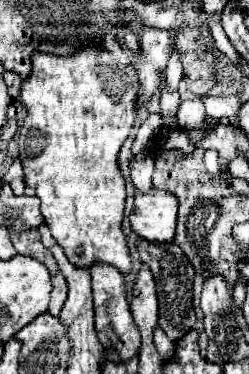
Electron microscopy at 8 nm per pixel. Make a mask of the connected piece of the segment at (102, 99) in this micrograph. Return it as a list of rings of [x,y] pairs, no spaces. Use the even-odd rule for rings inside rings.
[[[107,38],[101,48],[83,48],[73,56],[53,56],[35,52],[33,72],[21,88],[21,100],[27,108],[27,118],[19,130],[21,162],[27,186],[37,190],[41,214],[51,230],[51,236],[65,250],[69,262],[77,268],[93,264],[111,264],[121,274],[131,272],[131,256],[125,234],[121,230],[125,212],[125,176],[119,170],[119,150],[127,140],[137,108],[139,80],[131,66],[133,54],[113,38]]]

